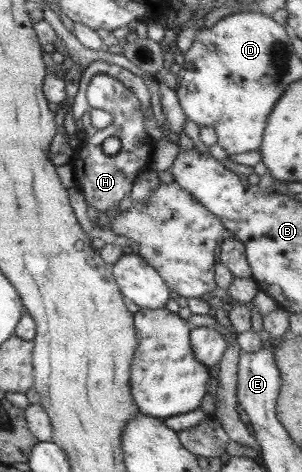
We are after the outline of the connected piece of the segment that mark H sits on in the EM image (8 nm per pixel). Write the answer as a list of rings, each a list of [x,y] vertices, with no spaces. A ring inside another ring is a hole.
[[[104,74],[92,76],[86,88],[86,101],[91,109],[100,109],[111,115],[112,123],[110,127],[100,132],[91,126],[87,113],[82,115],[81,148],[74,153],[71,172],[74,172],[76,180],[84,178],[80,180],[78,190],[84,195],[85,203],[94,207],[96,212],[111,215],[117,211],[118,202],[128,196],[140,172],[148,170],[154,142],[144,132],[144,115],[139,111],[138,99],[119,81]],[[111,136],[120,140],[120,149],[116,155],[106,155],[100,147],[104,139]]]

